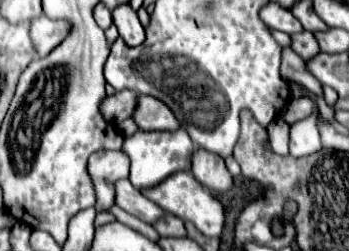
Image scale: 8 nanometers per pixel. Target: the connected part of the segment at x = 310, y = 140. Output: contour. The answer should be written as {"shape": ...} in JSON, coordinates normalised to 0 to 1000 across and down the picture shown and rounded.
{"shape":[[[903,466],[862,474],[834,498],[828,514],[828,618],[840,625],[874,625],[891,610],[908,610],[920,594],[914,514],[903,490]]]}

